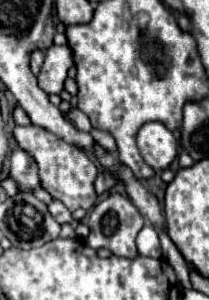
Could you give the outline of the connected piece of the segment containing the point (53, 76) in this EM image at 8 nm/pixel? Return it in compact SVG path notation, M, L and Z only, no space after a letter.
M53 44L47 52L45 52L45 62L43 68L37 76L39 86L47 92L47 94L59 94L63 90L63 82L67 78L67 70L73 66L73 54L69 50L69 46L57 46Z

